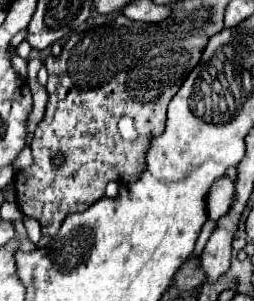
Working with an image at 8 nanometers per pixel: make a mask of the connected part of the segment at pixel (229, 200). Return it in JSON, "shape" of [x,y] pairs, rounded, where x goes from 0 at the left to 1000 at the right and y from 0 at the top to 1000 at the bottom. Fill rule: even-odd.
{"shape":[[[874,588],[850,601],[850,628],[835,615],[827,641],[819,641],[819,721],[827,728],[866,728],[890,714],[890,701],[906,701],[906,688],[929,668],[929,615],[913,595]]]}

